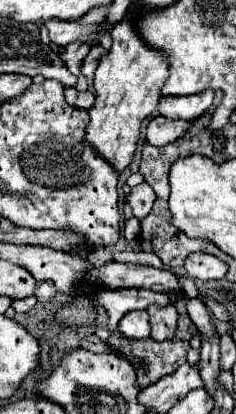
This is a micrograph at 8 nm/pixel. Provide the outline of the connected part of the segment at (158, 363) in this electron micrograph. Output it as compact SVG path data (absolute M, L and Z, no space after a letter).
M180 315L176 335L170 341L158 343L158 341L152 341L150 337L146 337L142 341L112 337L108 343L114 345L116 349L120 349L128 359L132 355L136 367L140 361L138 385L144 389L144 387L156 383L160 377L174 373L186 361L186 353L190 349L188 341L192 335L196 335L194 323L190 321L188 315Z

